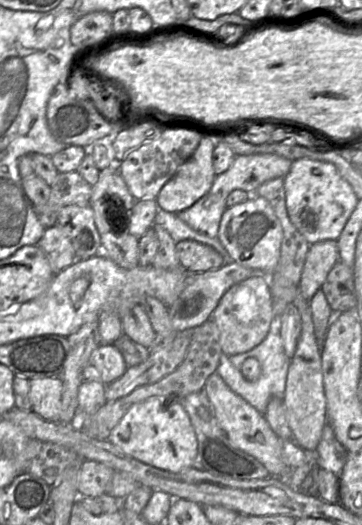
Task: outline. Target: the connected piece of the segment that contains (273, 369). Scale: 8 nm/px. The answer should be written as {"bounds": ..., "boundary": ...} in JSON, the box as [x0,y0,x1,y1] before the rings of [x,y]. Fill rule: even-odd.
{"bounds":[216,318,290,413],"boundary":[[[273,318],[270,331],[260,344],[247,352],[230,357],[222,354],[216,372],[234,393],[241,396],[258,411],[264,413],[271,398],[283,397],[290,362],[280,336],[280,318]],[[249,357],[256,358],[261,366],[260,377],[255,381],[247,380],[240,371],[243,362]]]}

